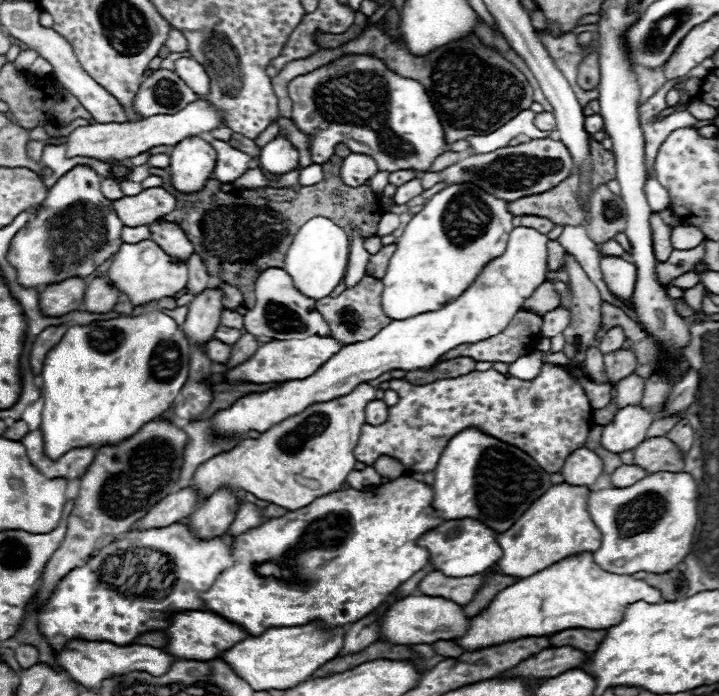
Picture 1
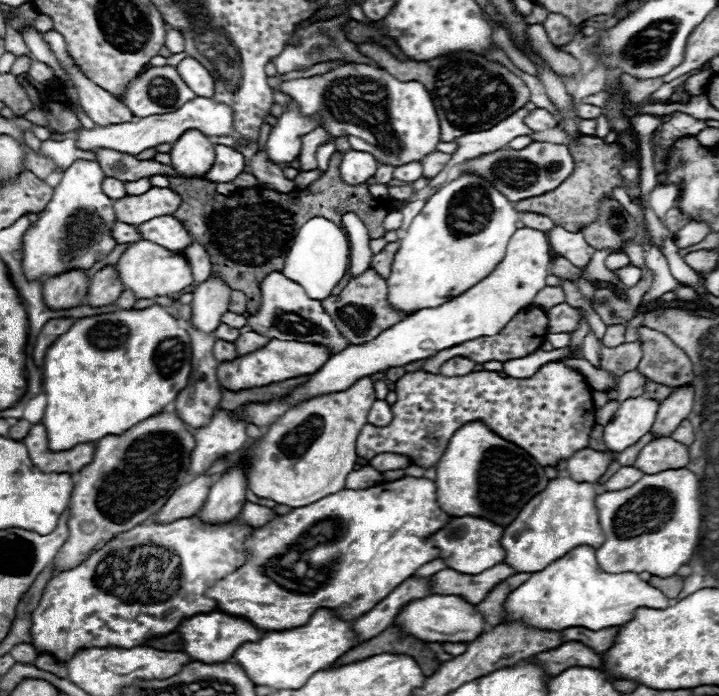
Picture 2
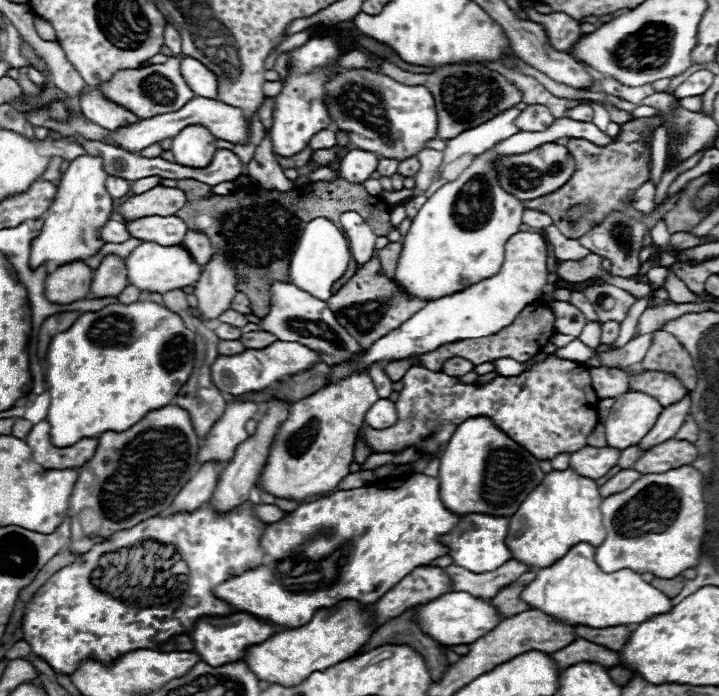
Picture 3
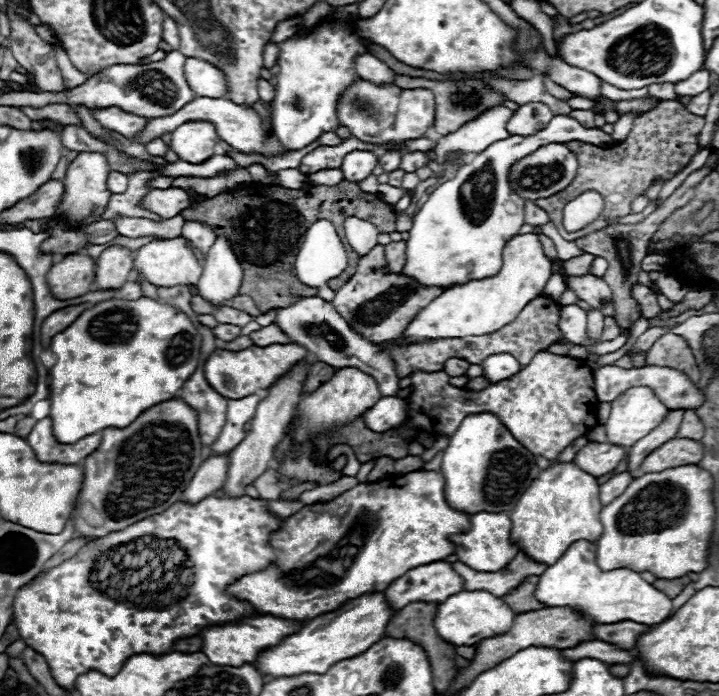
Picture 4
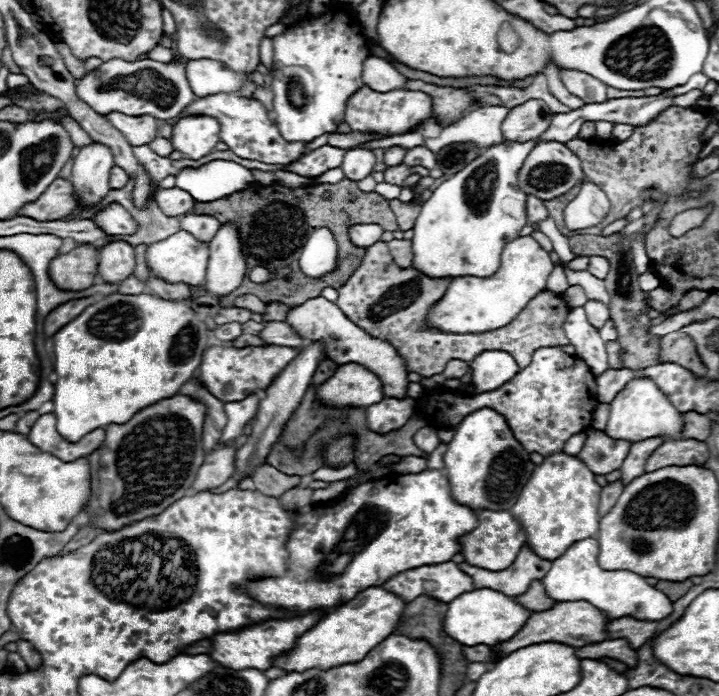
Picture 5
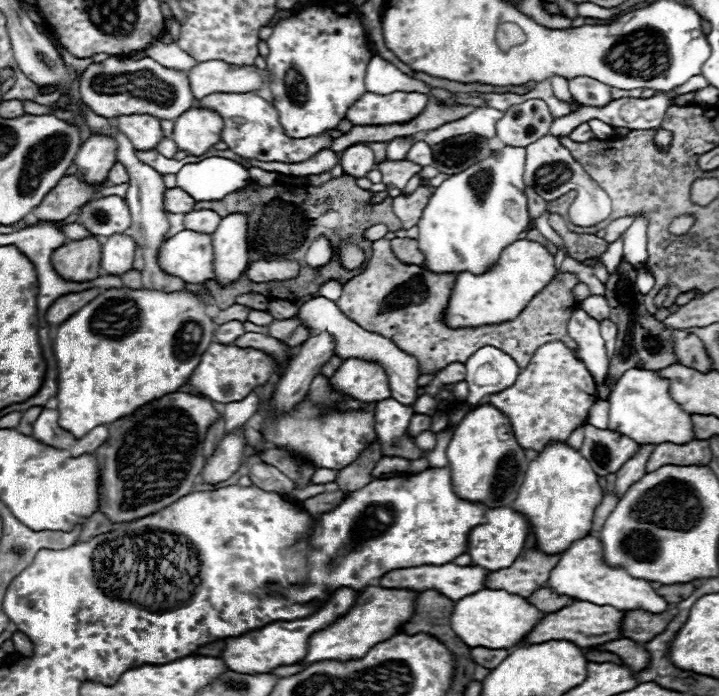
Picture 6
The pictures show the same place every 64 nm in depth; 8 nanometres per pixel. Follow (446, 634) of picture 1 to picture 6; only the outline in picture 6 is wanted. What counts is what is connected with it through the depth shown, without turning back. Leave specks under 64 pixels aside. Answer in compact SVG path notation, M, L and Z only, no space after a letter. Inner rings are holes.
M478 590L460 598L454 606L450 624L452 630L468 644L468 646L484 646L494 650L512 650L522 646L526 636L536 628L536 624L546 616L546 612L532 606L524 596L508 594L506 590Z

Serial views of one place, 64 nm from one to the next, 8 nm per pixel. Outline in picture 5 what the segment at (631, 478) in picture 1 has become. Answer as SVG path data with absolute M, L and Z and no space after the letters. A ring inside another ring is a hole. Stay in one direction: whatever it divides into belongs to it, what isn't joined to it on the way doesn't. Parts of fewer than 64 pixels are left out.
M620 480L618 482L612 482L612 484L608 484L608 486L602 488L602 492L600 492L600 506L598 506L598 516L600 518L610 512L610 508L616 504L616 500L618 500L620 494L622 494Z

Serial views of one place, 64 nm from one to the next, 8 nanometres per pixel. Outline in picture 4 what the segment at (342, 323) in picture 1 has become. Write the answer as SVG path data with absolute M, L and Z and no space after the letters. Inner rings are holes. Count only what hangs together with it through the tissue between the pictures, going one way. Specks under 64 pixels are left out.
M376 244L366 256L360 258L356 274L340 290L336 290L332 306L368 340L396 340L402 338L404 330L420 314L420 310L442 292L444 288L420 286L414 278L390 272L384 246Z

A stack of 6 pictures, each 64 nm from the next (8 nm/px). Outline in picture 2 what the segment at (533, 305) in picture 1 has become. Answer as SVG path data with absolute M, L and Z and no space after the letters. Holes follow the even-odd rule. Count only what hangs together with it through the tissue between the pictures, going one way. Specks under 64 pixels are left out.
M544 286L536 298L534 298L534 306L538 308L544 308L544 310L550 310L554 304L560 304L564 302L564 290L560 286Z

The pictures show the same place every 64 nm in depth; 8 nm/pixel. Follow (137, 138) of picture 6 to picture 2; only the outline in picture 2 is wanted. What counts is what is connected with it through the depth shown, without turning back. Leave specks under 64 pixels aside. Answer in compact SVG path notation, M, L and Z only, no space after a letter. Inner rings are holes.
M48 32L44 34L44 40L50 42L52 50L56 52L58 60L64 64L64 68L70 72L70 76L74 78L76 86L78 86L78 98L80 104L84 108L84 112L90 116L92 122L96 122L98 126L110 126L110 124L122 124L122 122L132 122L134 114L120 102L116 100L110 92L106 92L104 88L92 84L70 60L70 56L66 54L66 42L58 32Z

